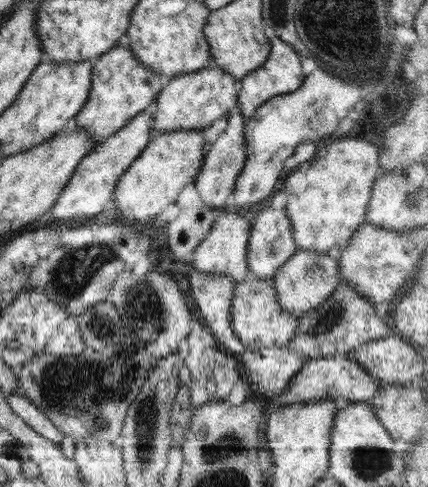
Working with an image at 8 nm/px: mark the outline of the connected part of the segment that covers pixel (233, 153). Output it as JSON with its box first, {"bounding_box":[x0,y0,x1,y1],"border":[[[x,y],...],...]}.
{"bounding_box":[195,104,246,211],"border":[[[239,104],[234,106],[228,113],[228,126],[218,135],[216,142],[210,144],[206,153],[203,155],[203,162],[195,177],[195,187],[202,201],[208,207],[223,211],[224,202],[228,195],[233,192],[237,175],[243,168],[246,152],[244,139],[245,119],[242,117]]]}

